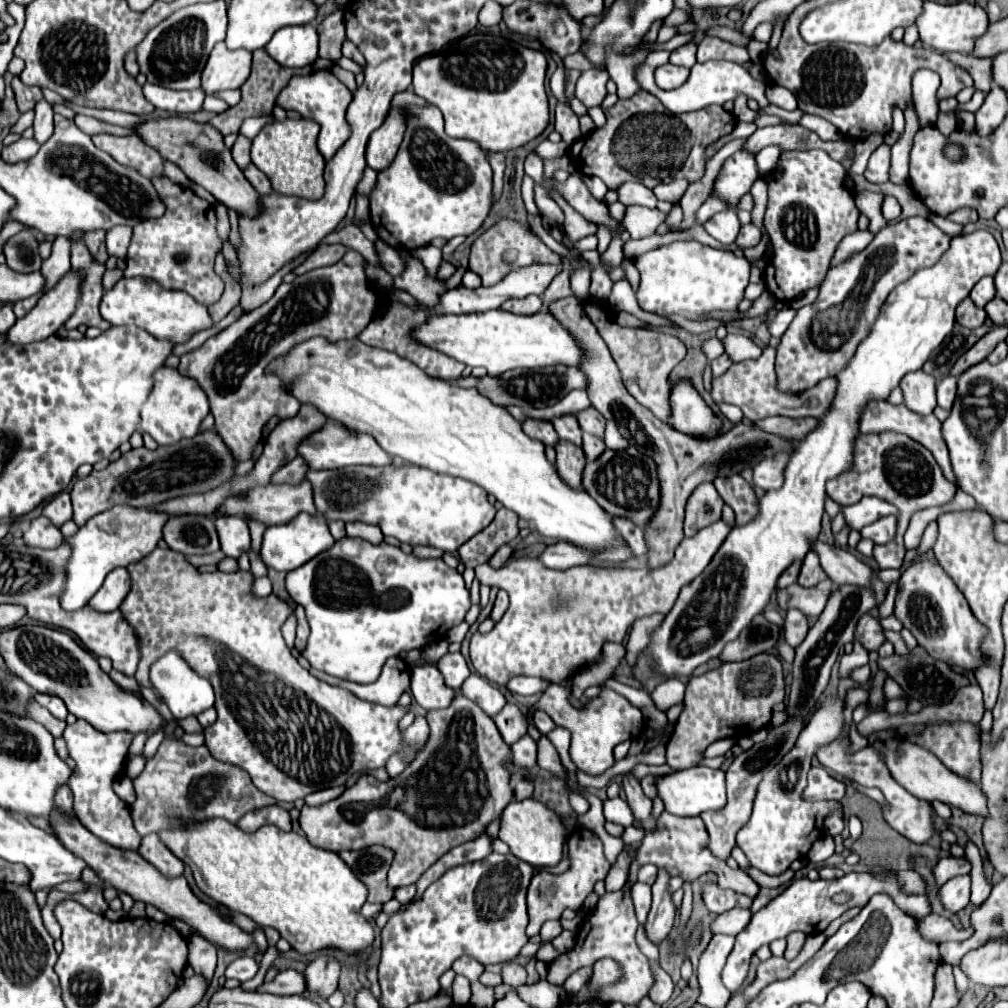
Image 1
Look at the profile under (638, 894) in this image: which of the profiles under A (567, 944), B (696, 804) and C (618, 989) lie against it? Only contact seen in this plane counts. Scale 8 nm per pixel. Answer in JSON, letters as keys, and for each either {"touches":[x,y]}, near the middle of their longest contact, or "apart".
{"A":"apart","B":"apart","C":{"touches":[633,904]}}

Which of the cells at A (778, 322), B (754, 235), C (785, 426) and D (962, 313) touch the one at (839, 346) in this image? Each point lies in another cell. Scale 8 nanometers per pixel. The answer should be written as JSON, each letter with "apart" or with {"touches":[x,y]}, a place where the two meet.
{"A":{"touches":[789,324]},"B":"apart","C":"apart","D":"apart"}

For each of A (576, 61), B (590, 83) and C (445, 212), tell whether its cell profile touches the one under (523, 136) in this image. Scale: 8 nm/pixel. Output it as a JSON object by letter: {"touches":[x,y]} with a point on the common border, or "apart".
{"A":"apart","B":"apart","C":{"touches":[453,136]}}

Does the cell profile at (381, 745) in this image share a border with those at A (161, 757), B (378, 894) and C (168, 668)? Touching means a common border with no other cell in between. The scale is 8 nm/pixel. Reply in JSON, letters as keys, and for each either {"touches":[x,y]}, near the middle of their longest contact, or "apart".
{"A":{"touches":[242,770]},"B":"apart","C":{"touches":[186,662]}}

